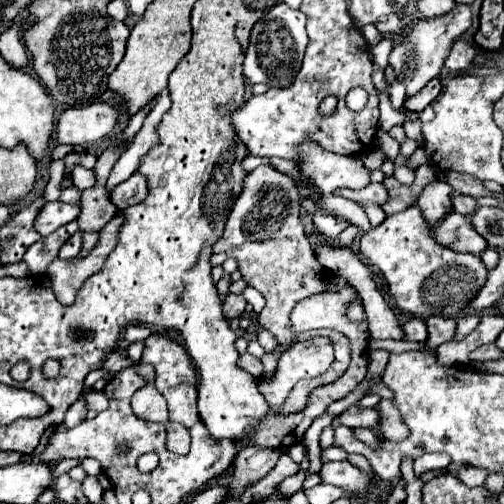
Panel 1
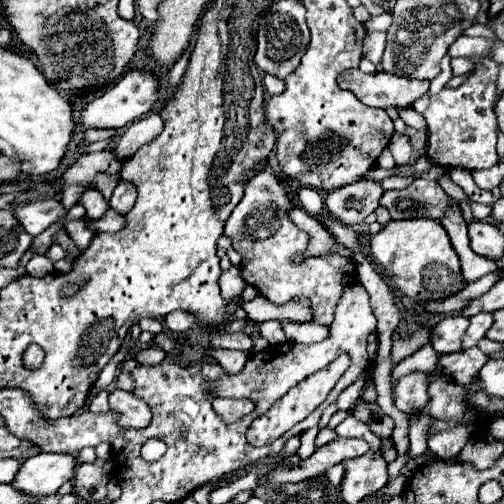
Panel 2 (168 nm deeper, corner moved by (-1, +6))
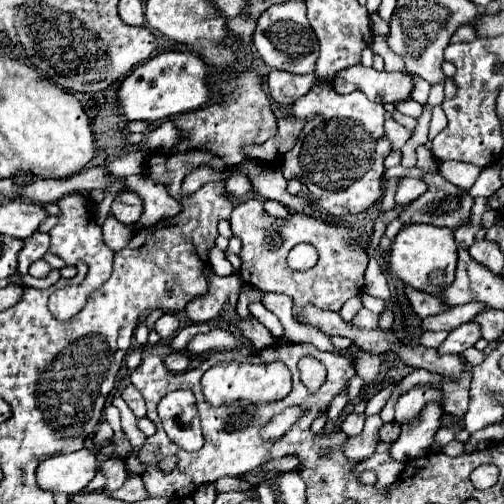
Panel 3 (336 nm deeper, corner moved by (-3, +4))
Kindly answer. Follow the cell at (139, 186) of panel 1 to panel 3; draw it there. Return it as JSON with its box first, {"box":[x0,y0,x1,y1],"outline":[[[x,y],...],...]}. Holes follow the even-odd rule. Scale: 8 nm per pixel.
{"box":[111,192,143,224],"outline":[[[123,192],[115,196],[111,214],[123,224],[135,224],[143,214],[143,202],[135,192]]]}

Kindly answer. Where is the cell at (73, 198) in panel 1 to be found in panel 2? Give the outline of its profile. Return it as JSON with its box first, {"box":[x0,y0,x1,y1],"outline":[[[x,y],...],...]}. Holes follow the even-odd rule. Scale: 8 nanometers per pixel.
{"box":[79,188,109,220],"outline":[[[87,188],[87,190],[81,194],[79,204],[83,204],[83,208],[87,210],[87,216],[93,218],[93,220],[95,220],[95,218],[101,218],[103,212],[109,208],[109,204],[107,204],[105,198],[101,196],[101,192],[95,190],[95,188]]]}

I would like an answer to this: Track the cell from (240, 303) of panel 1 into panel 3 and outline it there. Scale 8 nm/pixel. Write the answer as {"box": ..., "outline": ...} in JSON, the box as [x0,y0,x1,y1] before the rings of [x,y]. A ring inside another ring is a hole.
{"box":[209,246,233,276],"outline":[[[217,246],[211,248],[211,254],[209,254],[209,262],[211,262],[211,268],[219,274],[219,276],[229,276],[233,272],[231,264],[225,260],[225,252],[219,250]]]}

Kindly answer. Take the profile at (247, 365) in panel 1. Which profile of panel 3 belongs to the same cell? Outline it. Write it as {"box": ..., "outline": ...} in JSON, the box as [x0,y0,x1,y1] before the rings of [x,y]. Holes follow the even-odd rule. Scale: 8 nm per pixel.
{"box":[165,352,193,374],"outline":[[[173,352],[173,354],[169,354],[167,358],[165,358],[165,364],[167,364],[167,368],[173,372],[173,374],[179,374],[179,372],[185,372],[187,370],[187,366],[191,364],[191,360],[193,360],[193,356],[189,354],[187,356],[187,352]]]}

